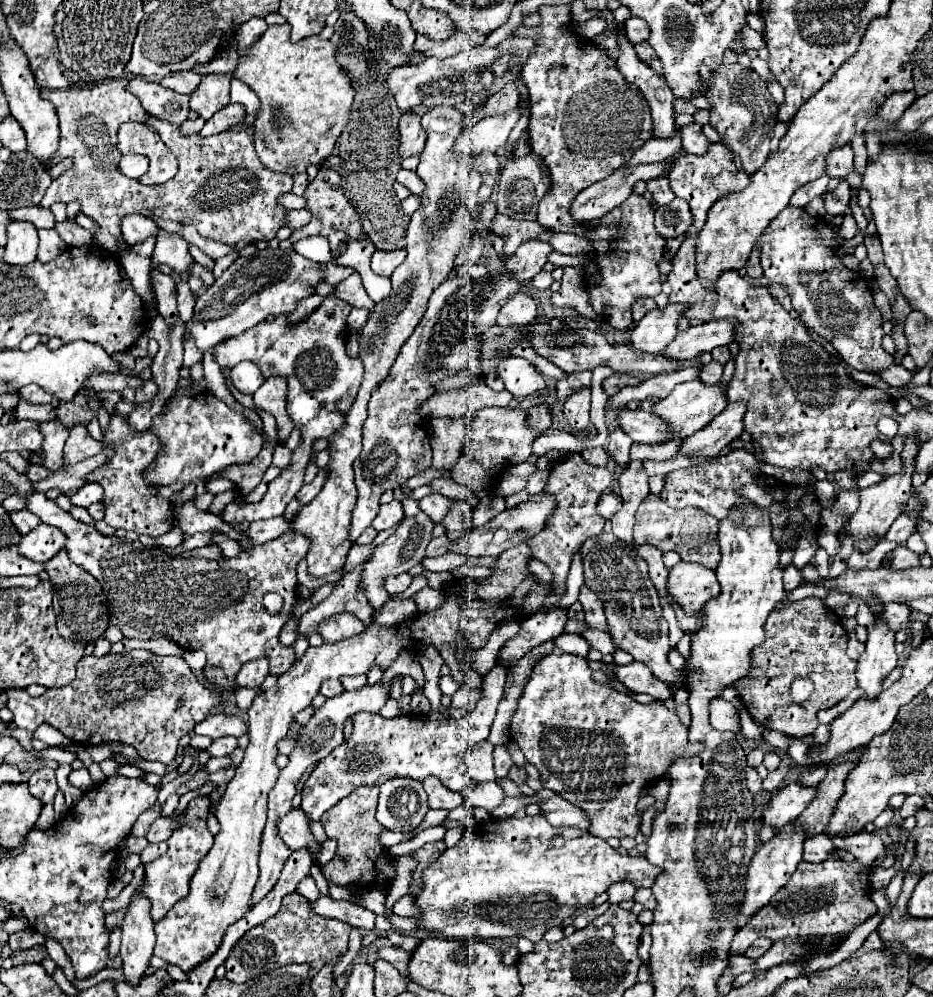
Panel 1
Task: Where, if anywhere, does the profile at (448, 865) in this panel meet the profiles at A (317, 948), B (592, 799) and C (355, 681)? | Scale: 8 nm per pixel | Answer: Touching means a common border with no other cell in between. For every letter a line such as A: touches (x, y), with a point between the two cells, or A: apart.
A: apart
B: touches (596, 836)
C: apart

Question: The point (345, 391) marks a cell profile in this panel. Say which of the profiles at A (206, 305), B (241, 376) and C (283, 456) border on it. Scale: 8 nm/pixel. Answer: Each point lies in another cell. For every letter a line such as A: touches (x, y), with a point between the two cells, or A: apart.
A: touches (239, 333)
B: touches (251, 362)
C: touches (289, 461)

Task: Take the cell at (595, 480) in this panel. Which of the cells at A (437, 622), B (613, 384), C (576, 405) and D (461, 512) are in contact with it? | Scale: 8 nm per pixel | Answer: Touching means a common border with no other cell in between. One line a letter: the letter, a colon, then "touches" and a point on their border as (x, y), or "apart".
A: touches (529, 548)
B: apart
C: apart
D: apart

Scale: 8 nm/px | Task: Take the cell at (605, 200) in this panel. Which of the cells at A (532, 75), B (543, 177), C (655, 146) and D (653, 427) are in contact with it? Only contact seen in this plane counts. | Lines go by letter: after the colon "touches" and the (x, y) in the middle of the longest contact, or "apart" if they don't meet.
A: touches (582, 190)
B: apart
C: touches (644, 164)
D: apart

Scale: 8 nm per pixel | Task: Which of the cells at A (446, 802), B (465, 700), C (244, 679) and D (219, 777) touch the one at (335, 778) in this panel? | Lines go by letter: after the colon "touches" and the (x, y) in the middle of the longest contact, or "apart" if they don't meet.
A: touches (442, 783)
B: touches (477, 701)
C: apart
D: apart

